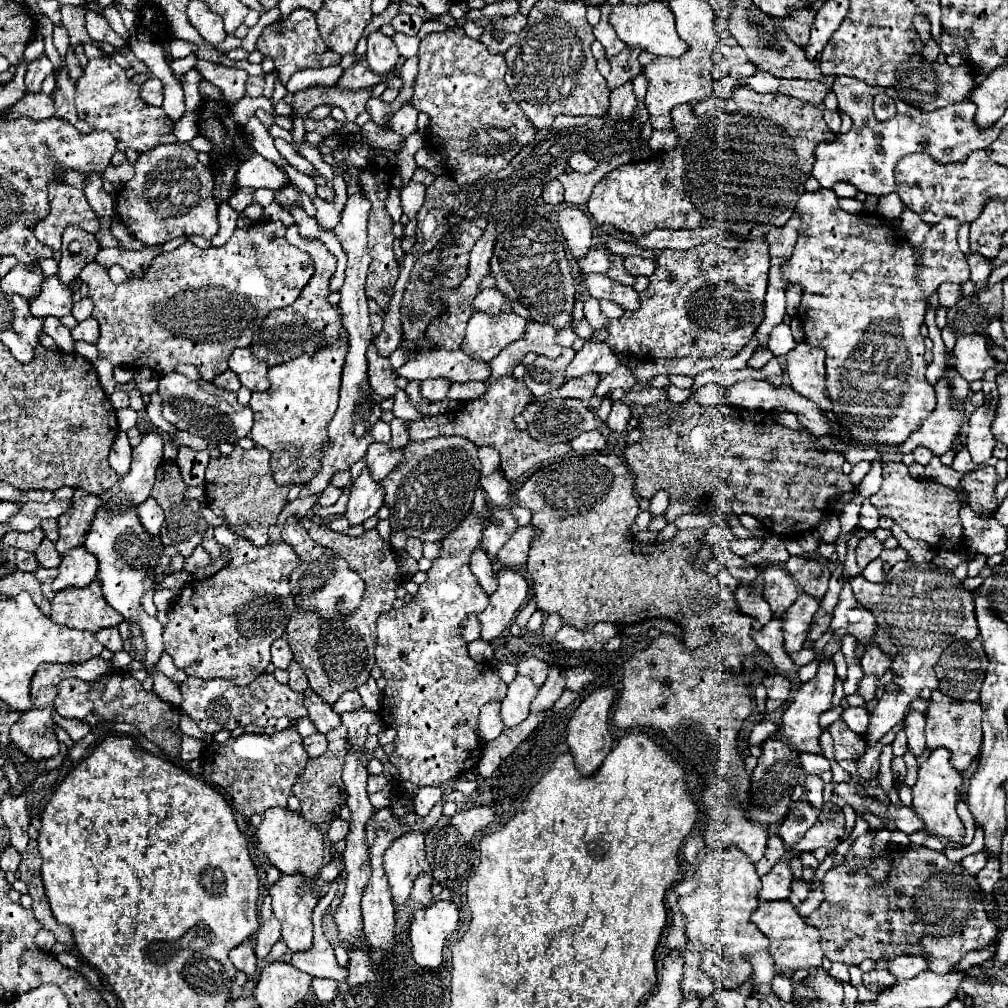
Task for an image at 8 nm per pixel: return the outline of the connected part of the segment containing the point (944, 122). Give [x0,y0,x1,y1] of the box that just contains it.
[812,77,992,197]

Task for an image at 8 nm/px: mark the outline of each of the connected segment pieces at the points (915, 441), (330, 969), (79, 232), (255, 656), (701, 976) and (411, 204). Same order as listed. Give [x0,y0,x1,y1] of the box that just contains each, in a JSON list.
[[890,367,970,455],[264,877,348,981],[58,225,98,283],[164,527,300,687],[682,959,718,999],[400,183,426,237]]

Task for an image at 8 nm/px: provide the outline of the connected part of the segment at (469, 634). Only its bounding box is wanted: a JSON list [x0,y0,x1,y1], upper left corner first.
[462,617,480,643]

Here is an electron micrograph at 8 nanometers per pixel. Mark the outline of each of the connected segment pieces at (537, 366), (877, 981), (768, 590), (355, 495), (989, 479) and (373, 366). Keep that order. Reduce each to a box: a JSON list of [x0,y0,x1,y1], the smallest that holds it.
[[524,349,574,397],[864,965,894,993],[762,563,798,615],[344,469,384,525],[960,465,1000,515],[368,341,398,397]]

